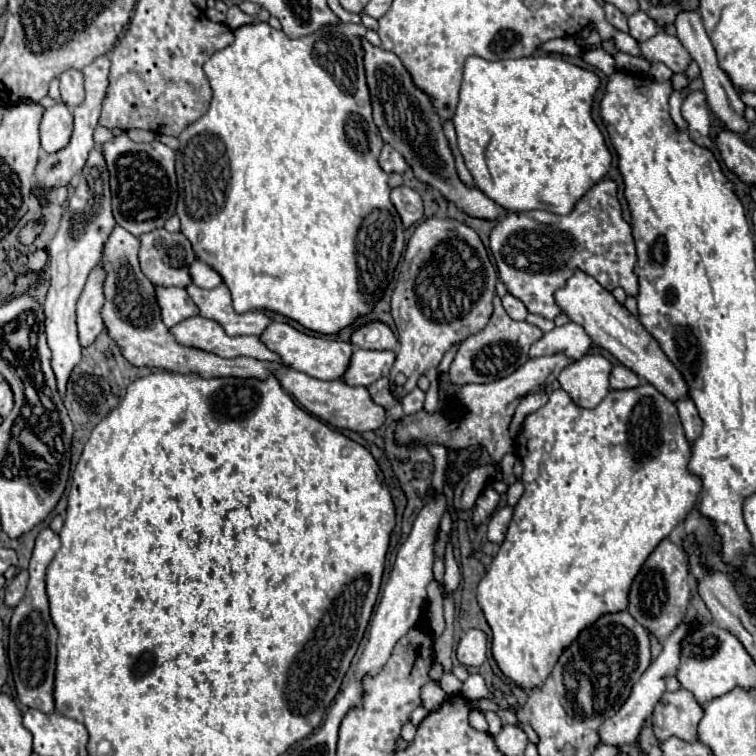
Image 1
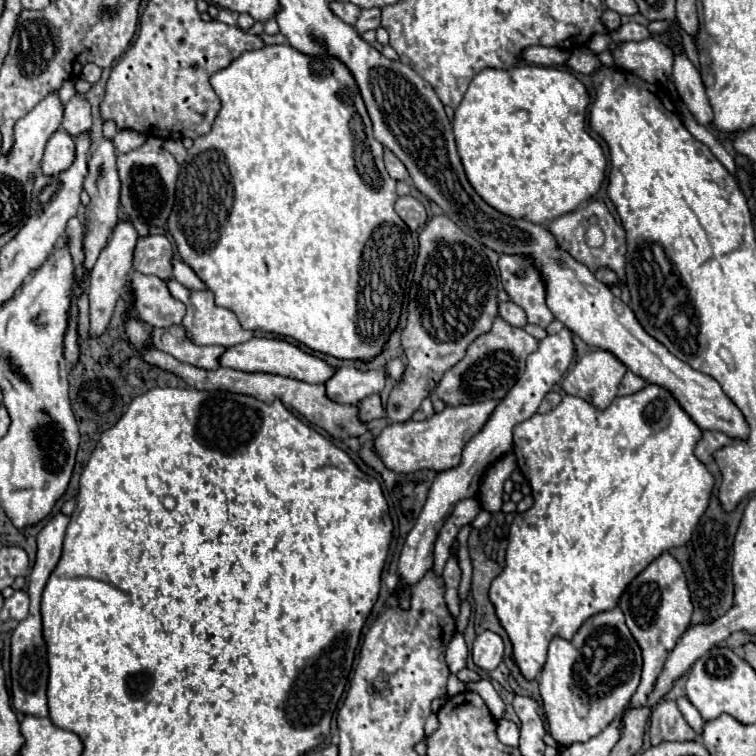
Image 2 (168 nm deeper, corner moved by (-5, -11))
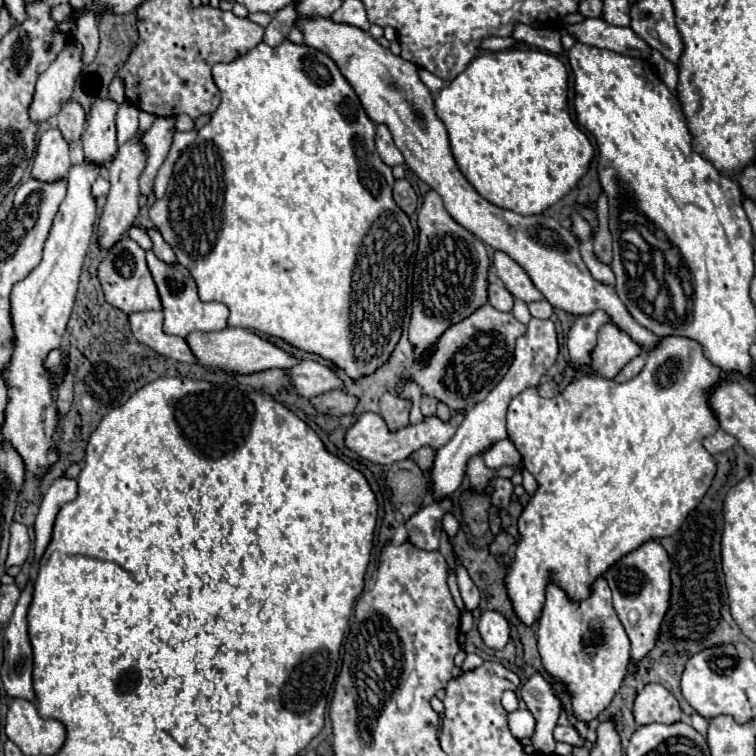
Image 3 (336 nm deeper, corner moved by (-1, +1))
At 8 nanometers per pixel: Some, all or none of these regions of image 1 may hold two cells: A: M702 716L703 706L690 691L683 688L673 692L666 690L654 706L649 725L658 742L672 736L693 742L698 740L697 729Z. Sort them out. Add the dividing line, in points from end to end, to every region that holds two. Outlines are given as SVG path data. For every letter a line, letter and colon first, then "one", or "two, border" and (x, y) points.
A: one

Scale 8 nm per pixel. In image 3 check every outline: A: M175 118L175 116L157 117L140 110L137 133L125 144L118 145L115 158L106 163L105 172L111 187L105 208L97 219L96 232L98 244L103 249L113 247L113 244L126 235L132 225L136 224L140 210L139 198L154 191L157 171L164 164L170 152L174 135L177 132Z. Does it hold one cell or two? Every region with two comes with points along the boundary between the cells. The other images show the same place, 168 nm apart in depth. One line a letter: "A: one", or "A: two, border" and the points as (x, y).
A: two, border (158, 117), (142, 135), (147, 152), (146, 164), (138, 180), (139, 191), (142, 194)

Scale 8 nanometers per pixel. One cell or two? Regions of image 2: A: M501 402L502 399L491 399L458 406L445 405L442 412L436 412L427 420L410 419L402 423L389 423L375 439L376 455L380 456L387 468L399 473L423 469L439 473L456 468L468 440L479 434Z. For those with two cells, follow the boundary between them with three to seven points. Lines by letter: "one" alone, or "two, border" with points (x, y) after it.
A: one

